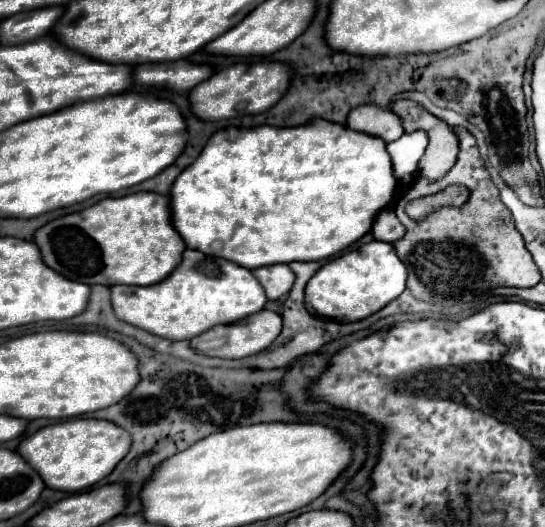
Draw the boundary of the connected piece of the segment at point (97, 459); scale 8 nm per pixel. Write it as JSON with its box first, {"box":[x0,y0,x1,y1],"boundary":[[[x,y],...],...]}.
{"box":[16,419,132,493],"boundary":[[[68,419],[46,425],[30,437],[24,437],[16,451],[22,459],[32,463],[32,469],[36,469],[46,487],[64,493],[76,493],[108,477],[118,461],[126,457],[130,443],[132,439],[122,427],[116,427],[104,419]]]}

